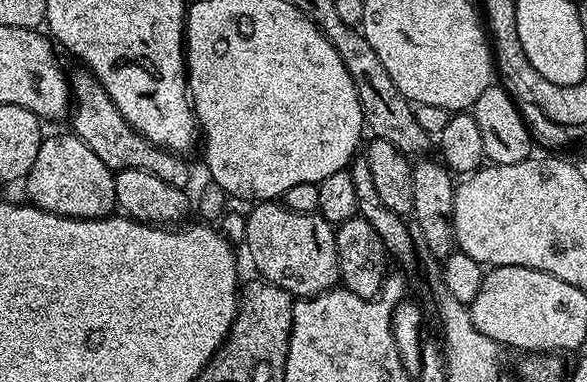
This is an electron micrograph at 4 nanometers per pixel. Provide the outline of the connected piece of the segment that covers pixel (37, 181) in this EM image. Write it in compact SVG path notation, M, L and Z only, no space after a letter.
M72 133L42 138L39 157L31 165L31 173L23 180L28 202L56 215L72 219L104 219L114 214L117 207L115 197L115 175L110 171L82 139Z

